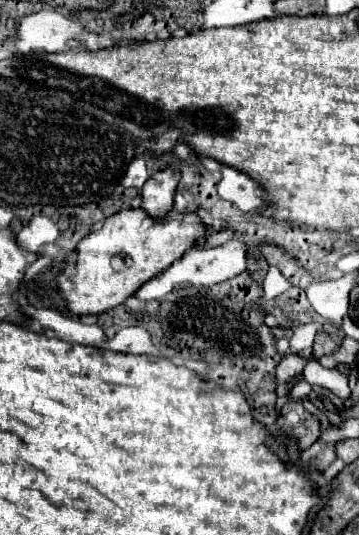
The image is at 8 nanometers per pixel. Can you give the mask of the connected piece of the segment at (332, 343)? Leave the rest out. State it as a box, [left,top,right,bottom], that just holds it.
[313,332,343,356]

